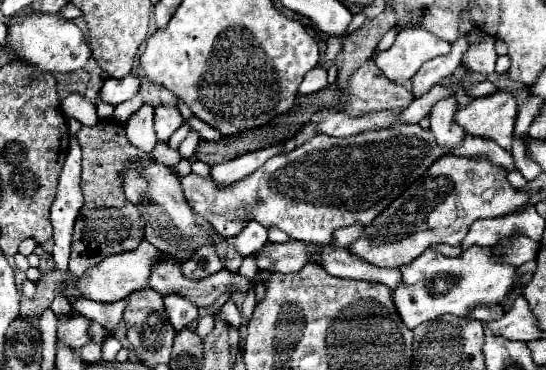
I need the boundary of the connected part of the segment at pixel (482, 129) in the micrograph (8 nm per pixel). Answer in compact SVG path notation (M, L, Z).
M497 90L483 98L473 98L457 112L457 124L465 128L465 132L489 138L505 150L511 150L515 118L517 102L511 92L503 90Z

